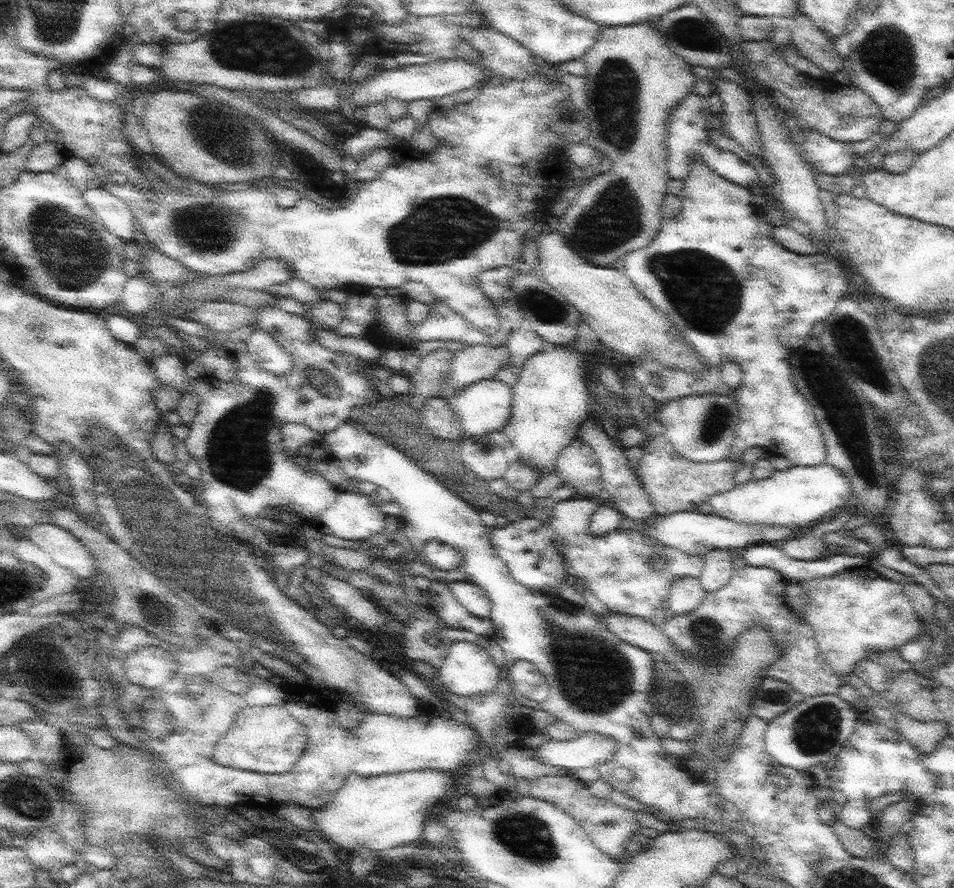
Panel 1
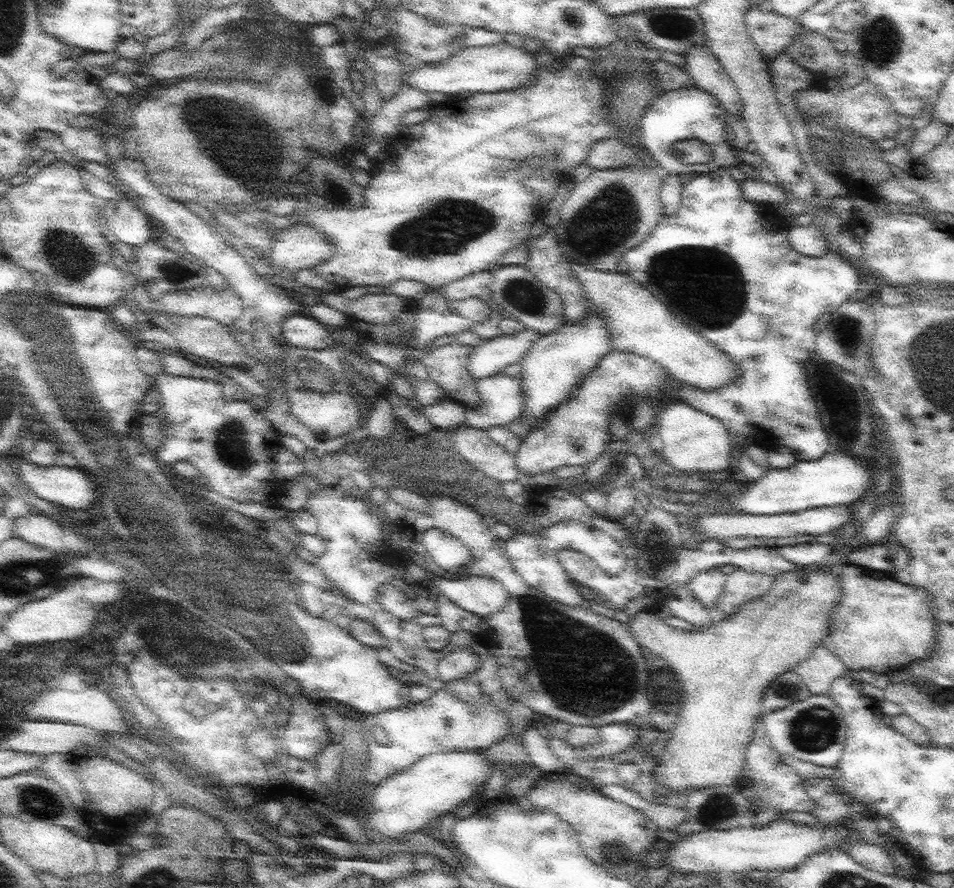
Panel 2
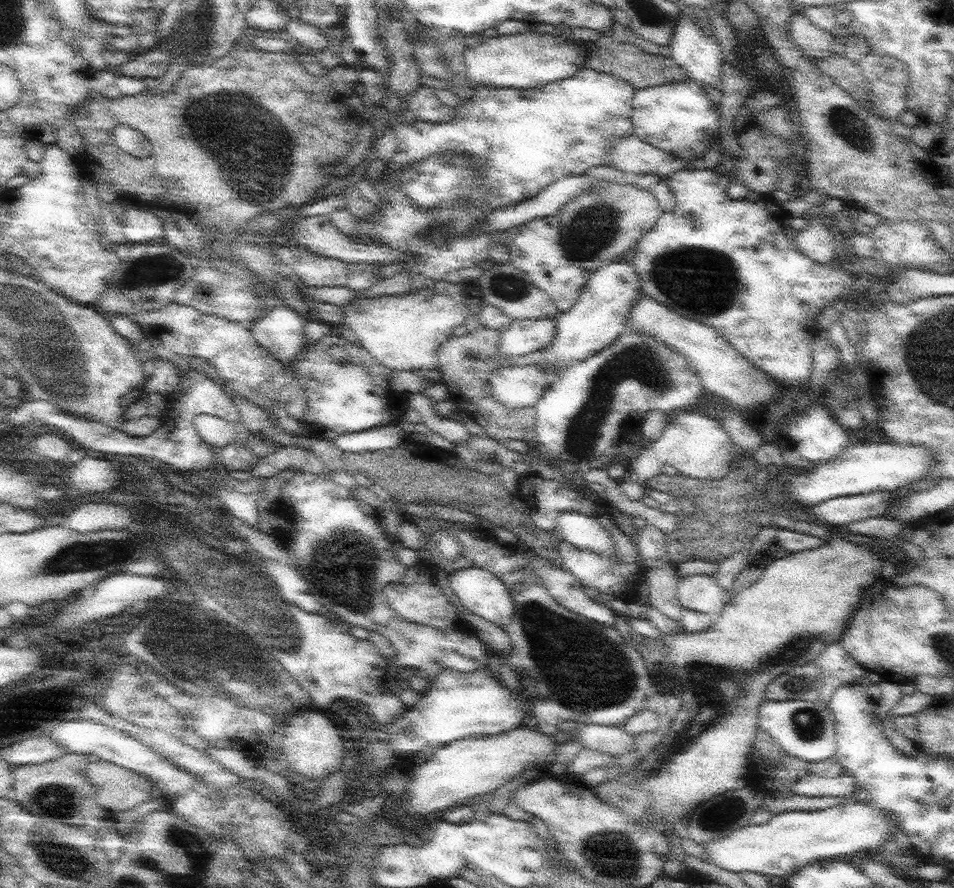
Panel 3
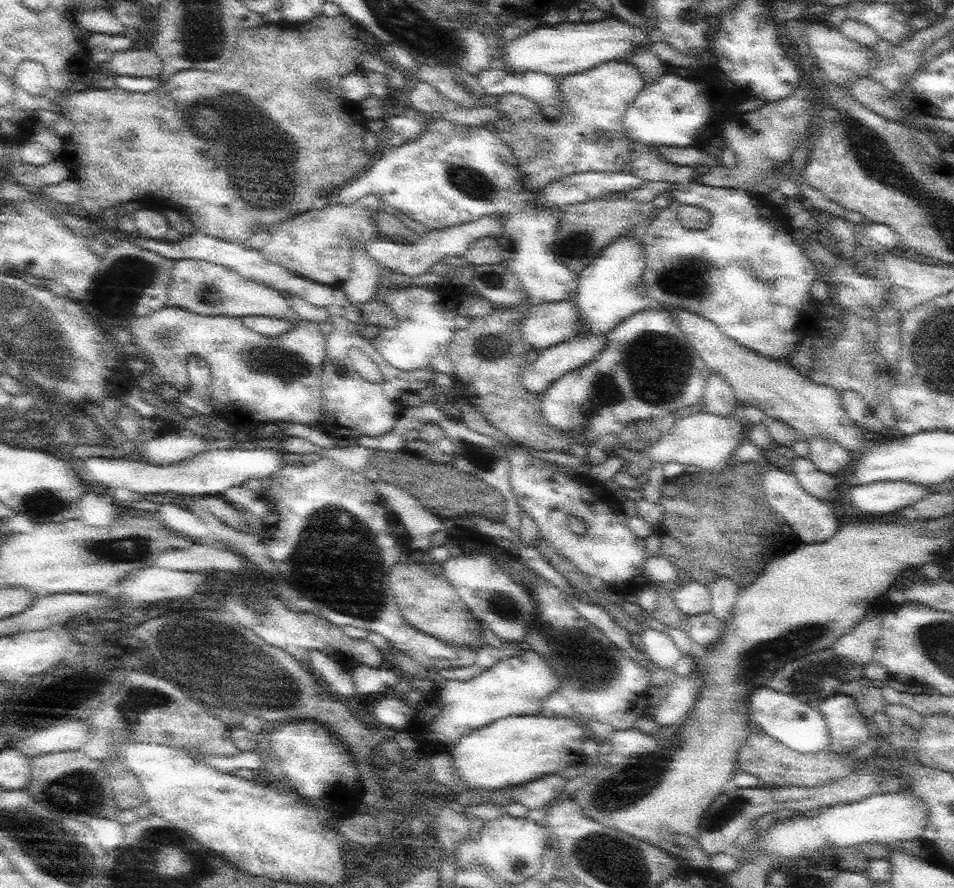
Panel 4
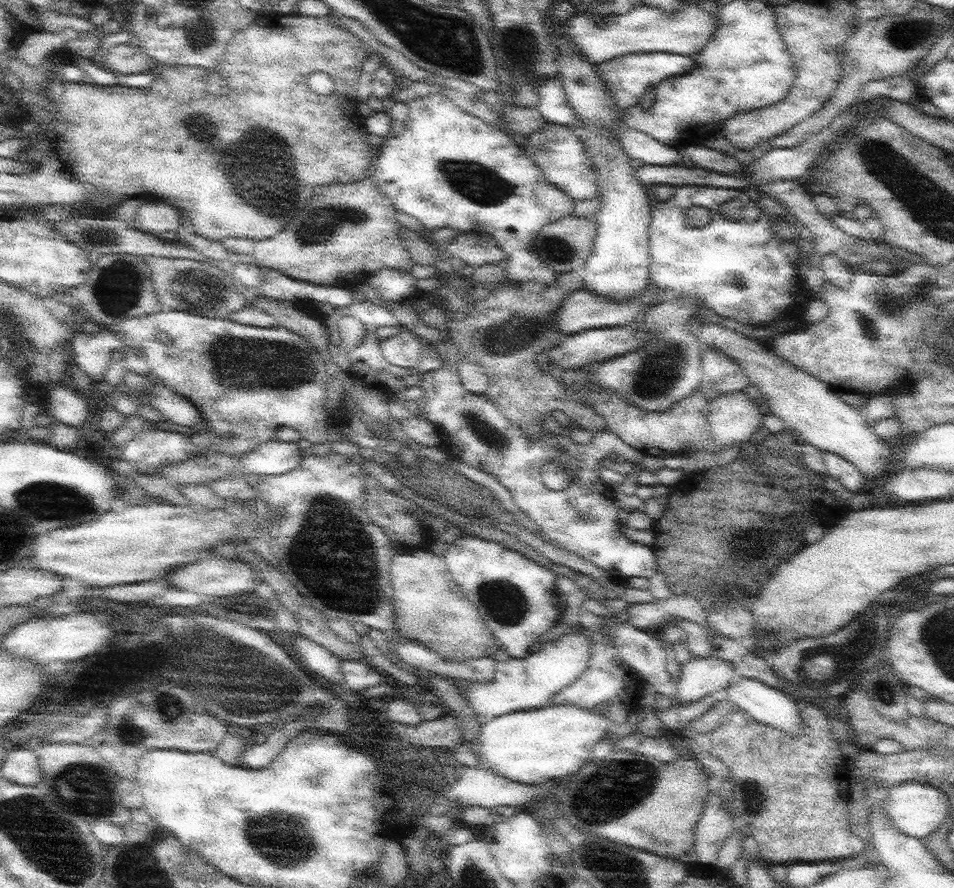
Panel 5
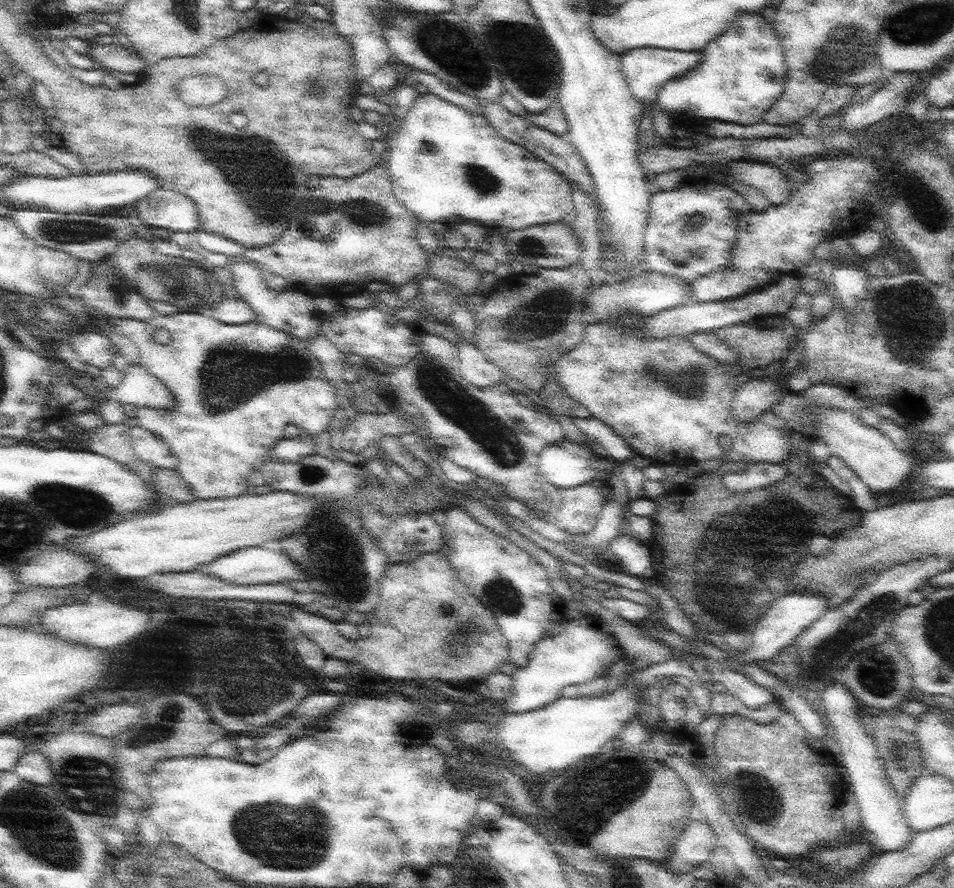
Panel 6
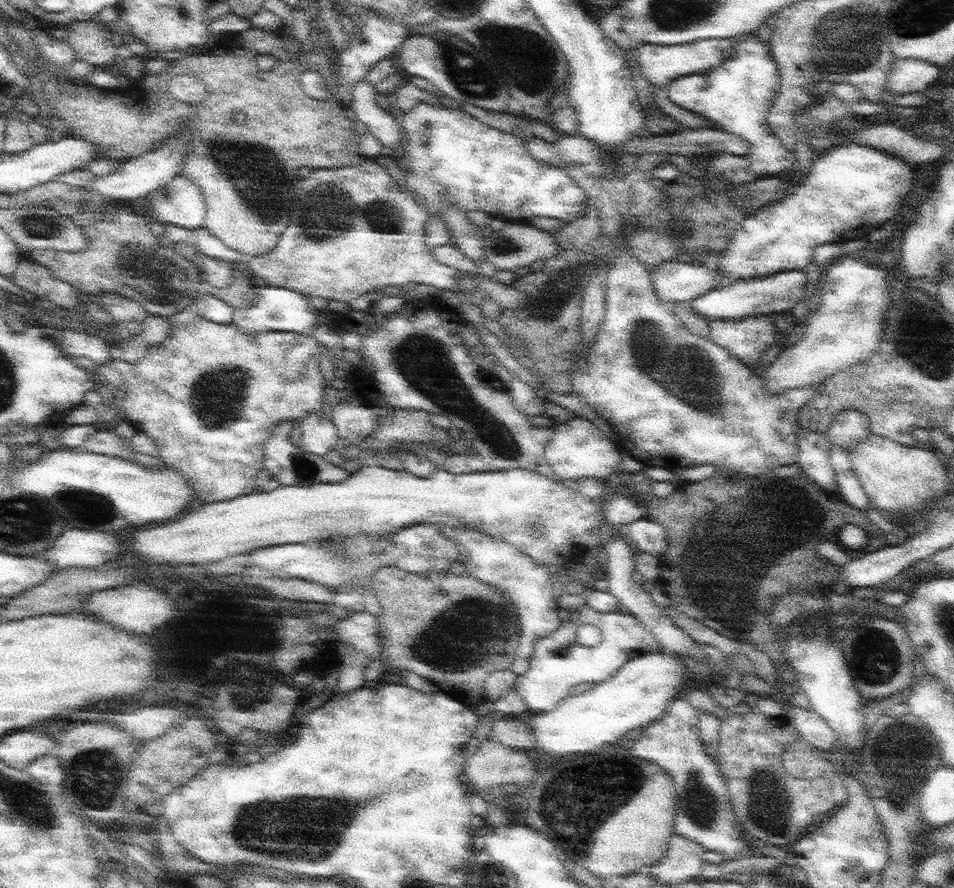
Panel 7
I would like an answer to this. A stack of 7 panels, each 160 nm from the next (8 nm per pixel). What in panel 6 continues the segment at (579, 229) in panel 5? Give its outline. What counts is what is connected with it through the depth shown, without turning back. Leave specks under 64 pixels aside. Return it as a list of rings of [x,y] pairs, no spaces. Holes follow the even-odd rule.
[[[556,221],[555,223],[544,223],[543,225],[529,226],[520,230],[513,230],[510,232],[509,237],[505,238],[505,248],[507,254],[510,254],[510,258],[512,259],[509,261],[509,263],[497,263],[494,273],[498,279],[506,278],[511,273],[510,262],[515,260],[523,264],[530,262],[536,266],[540,266],[541,269],[555,269],[564,268],[565,266],[570,266],[573,262],[580,261],[583,253],[581,242],[576,236],[574,229],[571,227],[571,222],[562,223],[561,221]]]

